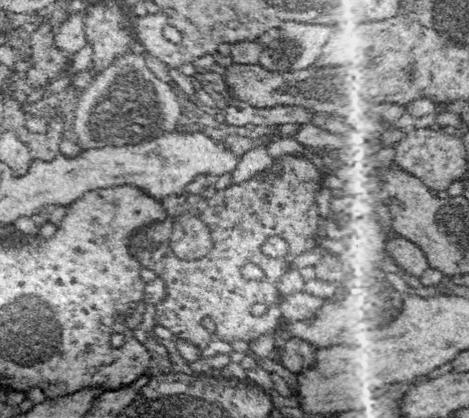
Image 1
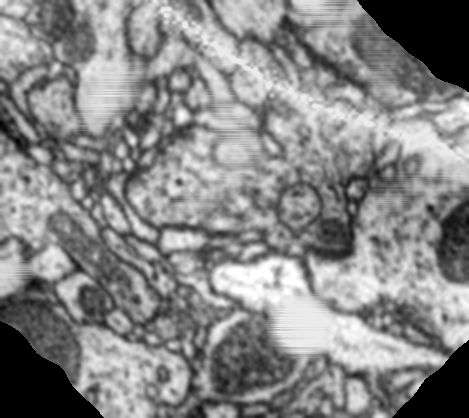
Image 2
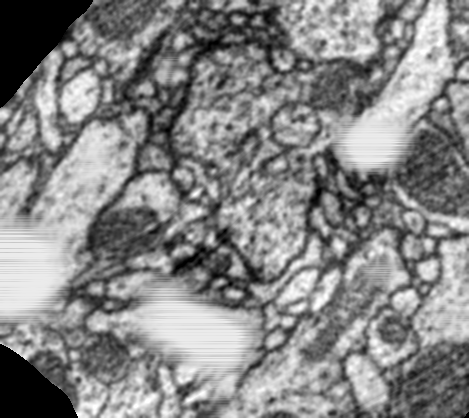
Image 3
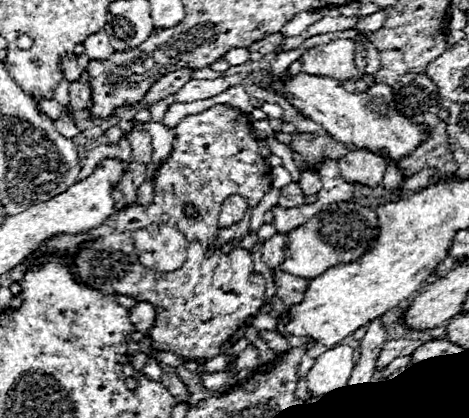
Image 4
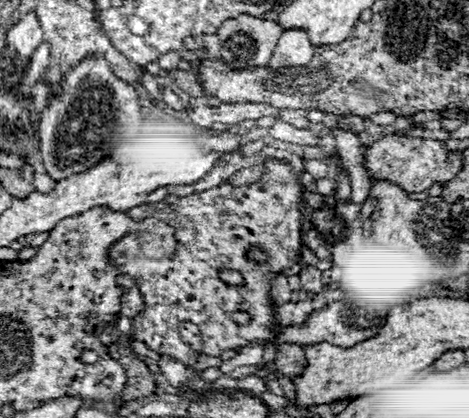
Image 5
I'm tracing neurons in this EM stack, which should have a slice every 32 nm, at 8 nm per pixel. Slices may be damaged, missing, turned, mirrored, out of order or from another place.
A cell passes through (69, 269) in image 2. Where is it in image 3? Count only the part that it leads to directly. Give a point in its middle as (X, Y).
(370, 390)

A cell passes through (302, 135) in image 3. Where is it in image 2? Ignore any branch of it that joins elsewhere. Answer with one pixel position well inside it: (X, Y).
(300, 206)

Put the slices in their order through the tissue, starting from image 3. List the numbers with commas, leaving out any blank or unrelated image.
3, 4, 2, 1, 5

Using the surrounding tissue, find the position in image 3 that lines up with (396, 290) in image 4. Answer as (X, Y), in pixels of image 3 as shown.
(48, 201)

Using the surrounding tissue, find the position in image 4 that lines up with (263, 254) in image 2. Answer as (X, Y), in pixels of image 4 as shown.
(119, 201)

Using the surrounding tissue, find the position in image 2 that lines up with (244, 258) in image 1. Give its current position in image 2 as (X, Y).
(269, 162)

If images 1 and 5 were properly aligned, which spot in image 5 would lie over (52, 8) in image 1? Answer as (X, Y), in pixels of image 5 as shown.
(6, 2)

